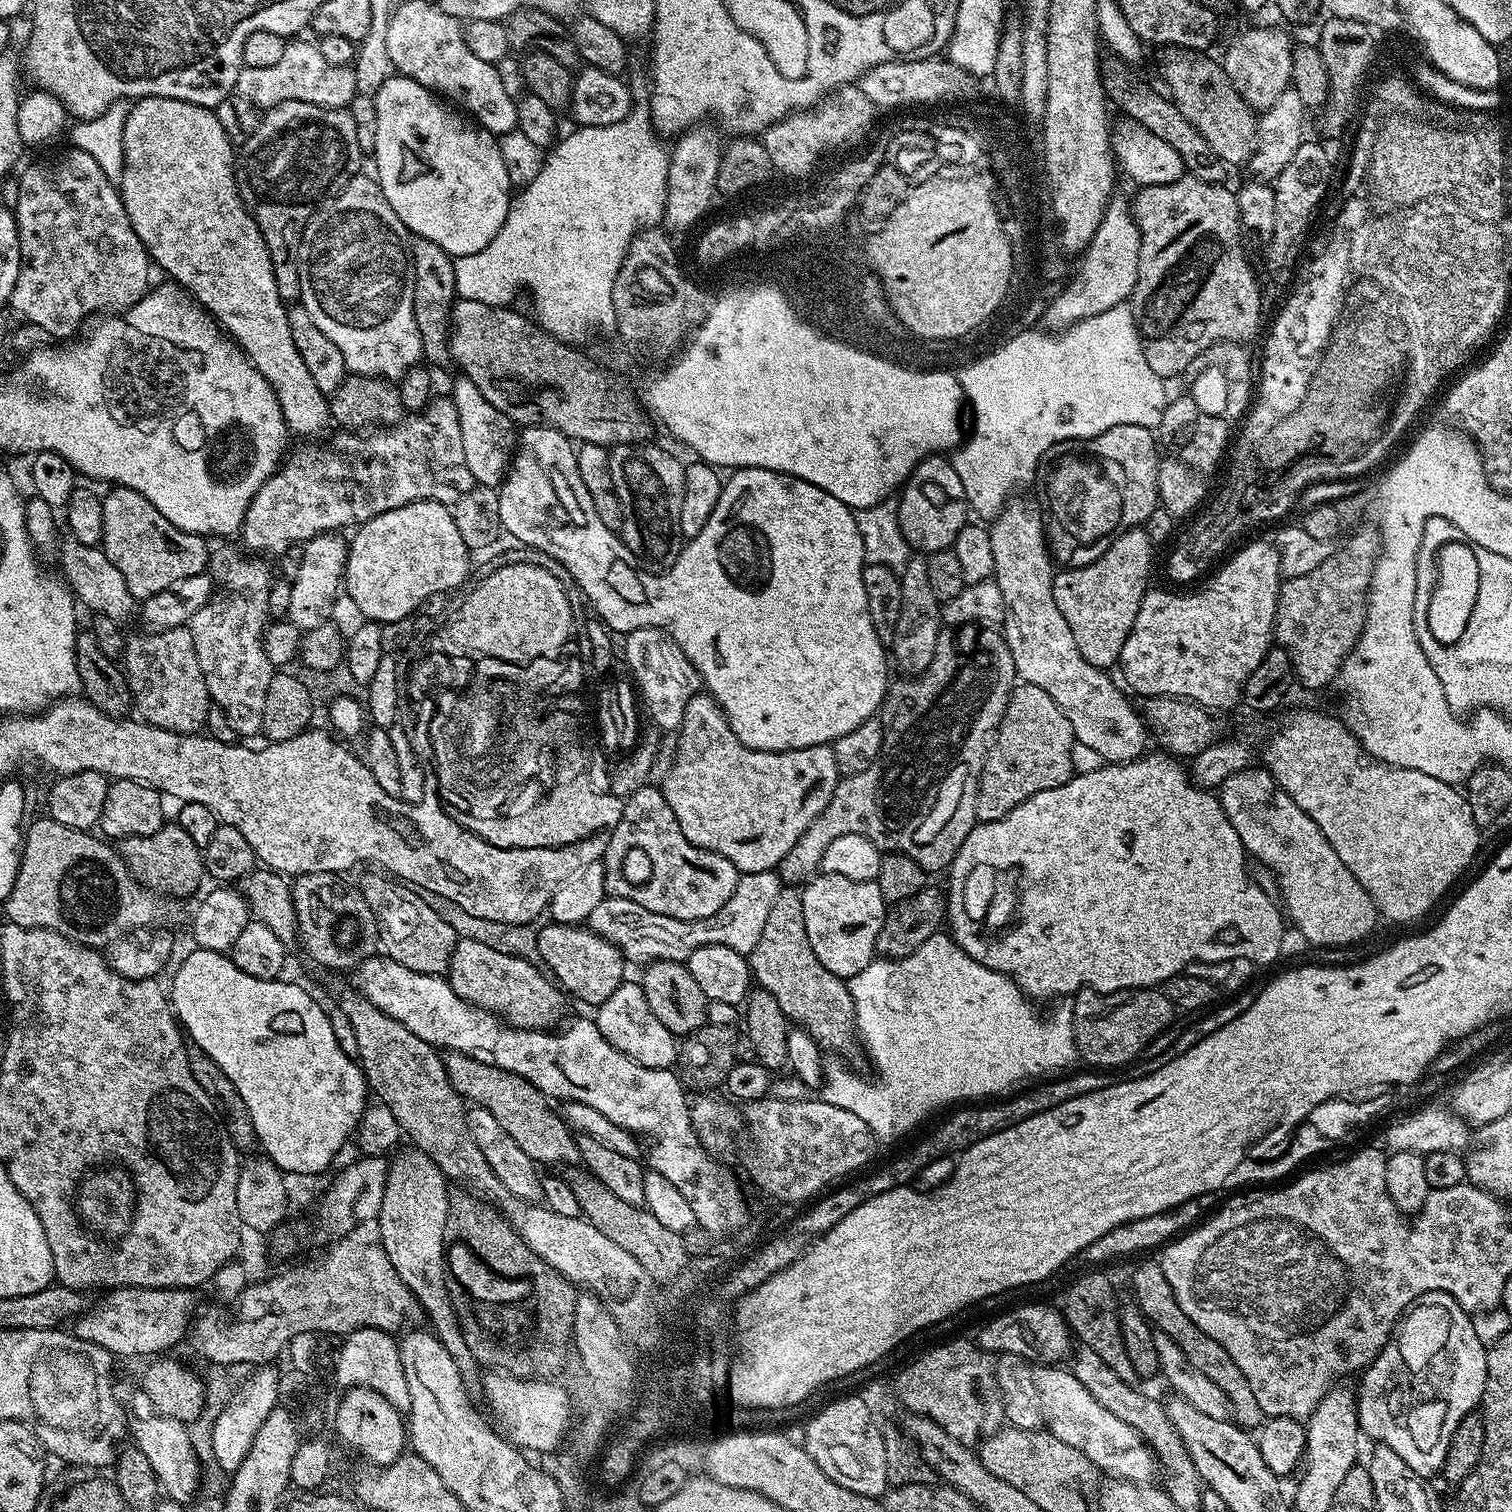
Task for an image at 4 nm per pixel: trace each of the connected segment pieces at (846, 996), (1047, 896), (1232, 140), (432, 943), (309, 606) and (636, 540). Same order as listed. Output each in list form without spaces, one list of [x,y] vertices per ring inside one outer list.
[[[785,887],[778,898],[774,898],[762,938],[758,938],[758,946],[754,946],[748,956],[748,967],[752,970],[755,983],[774,994],[789,1021],[807,1031],[821,1049],[833,1048],[836,1051],[833,1053],[840,1054],[854,1040],[857,1030],[852,995],[841,977],[830,974],[830,970],[818,962],[818,954],[814,954],[810,946],[810,938],[806,938],[802,898],[795,887]]]
[[[1163,750],[1155,751],[1128,764],[1105,763],[1091,774],[1073,774],[1062,786],[1026,798],[1014,806],[1010,814],[973,824],[970,834],[966,834],[966,842],[962,842],[947,869],[946,920],[949,925],[952,923],[952,939],[970,954],[970,958],[982,962],[982,966],[1006,974],[1033,1001],[1039,1002],[1047,996],[1071,997],[1082,988],[1093,988],[1095,992],[1123,992],[1125,988],[1160,986],[1172,976],[1183,973],[1192,961],[1240,962],[1245,956],[1252,964],[1272,964],[1280,956],[1285,917],[1275,899],[1272,901],[1258,885],[1248,881],[1249,861],[1238,838],[1238,830],[1230,826],[1230,818],[1224,813],[1223,803],[1217,797],[1215,800],[1211,791],[1193,784],[1185,765],[1183,768],[1177,757]]]
[[[1175,46],[1165,47],[1161,52],[1164,53],[1160,56],[1160,72],[1164,75],[1164,84],[1169,88],[1167,91],[1172,103],[1176,104],[1180,113],[1195,126],[1198,134],[1202,134],[1202,138],[1210,142],[1218,158],[1222,158],[1229,166],[1243,165],[1256,150],[1257,113],[1240,97],[1223,67],[1217,61],[1215,64],[1208,54],[1201,54],[1196,50],[1181,50]]]
[[[388,874],[368,876],[358,884],[376,919],[376,934],[383,955],[415,972],[444,976],[458,939],[456,931],[429,906],[417,889]]]
[[[321,532],[320,535],[303,543],[302,568],[298,571],[298,576],[291,581],[290,610],[286,620],[304,632],[329,623],[333,619],[332,611],[336,608],[336,599],[342,596],[349,541],[343,540],[340,536],[343,535],[336,532]]]
[[[648,443],[620,444],[613,447],[608,453],[608,465],[614,491],[622,506],[622,526],[618,535],[628,547],[629,553],[649,573],[659,574],[674,566],[682,547],[680,515],[685,465],[680,464],[679,458],[671,456],[666,449]]]

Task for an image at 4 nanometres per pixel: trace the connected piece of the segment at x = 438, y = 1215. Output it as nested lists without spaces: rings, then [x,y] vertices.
[[[408,1146],[405,1152],[399,1152],[391,1157],[388,1165],[386,1194],[382,1194],[382,1210],[378,1217],[378,1243],[390,1258],[398,1278],[402,1278],[402,1282],[412,1292],[419,1307],[423,1311],[426,1310],[435,1335],[440,1339],[456,1338],[456,1334],[461,1332],[460,1322],[452,1303],[450,1276],[444,1273],[444,1235],[449,1235],[450,1232],[450,1184],[421,1148]]]

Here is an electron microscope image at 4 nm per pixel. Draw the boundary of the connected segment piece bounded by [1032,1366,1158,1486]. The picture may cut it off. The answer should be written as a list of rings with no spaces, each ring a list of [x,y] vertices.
[[[1040,1366],[1035,1369],[1032,1381],[1036,1387],[1036,1397],[1040,1400],[1042,1420],[1047,1431],[1054,1434],[1066,1446],[1074,1446],[1074,1450],[1082,1450],[1090,1462],[1103,1473],[1111,1477],[1131,1480],[1132,1483],[1141,1486],[1147,1485],[1152,1475],[1157,1475],[1158,1465],[1156,1457],[1152,1455],[1152,1449],[1118,1414],[1110,1414],[1078,1382],[1078,1378],[1071,1371],[1060,1369],[1060,1366]]]

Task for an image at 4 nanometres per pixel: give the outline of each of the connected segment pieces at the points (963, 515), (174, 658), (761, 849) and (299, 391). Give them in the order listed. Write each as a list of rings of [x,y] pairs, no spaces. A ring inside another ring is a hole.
[[[929,454],[917,464],[899,493],[898,503],[900,530],[905,542],[912,550],[921,548],[924,554],[951,549],[970,516],[962,478],[958,478],[951,459],[940,454]]]
[[[191,627],[171,628],[155,635],[156,648],[134,648],[133,660],[122,664],[135,711],[145,724],[171,732],[199,733],[205,727],[213,702],[204,686],[202,666],[198,666]]]
[[[711,694],[690,698],[675,739],[676,760],[662,783],[666,802],[670,810],[674,810],[674,818],[691,844],[722,854],[722,858],[729,860],[741,874],[779,869],[782,858],[794,848],[794,842],[798,842],[818,814],[826,810],[842,779],[827,744],[785,752],[763,752],[746,746],[734,734],[720,703]]]
[[[141,96],[127,109],[125,118],[125,132],[122,134],[122,146],[124,147],[124,168],[118,177],[118,191],[126,214],[138,234],[138,238],[143,242],[153,265],[156,264],[165,272],[165,277],[171,278],[185,292],[191,294],[196,303],[220,325],[221,329],[235,343],[239,344],[245,356],[251,360],[252,365],[270,382],[274,394],[278,398],[278,404],[284,415],[284,420],[288,423],[289,433],[300,436],[312,436],[315,432],[320,432],[330,424],[329,417],[329,397],[322,390],[318,390],[318,385],[314,382],[310,370],[306,370],[306,362],[302,362],[302,354],[298,354],[298,346],[294,346],[294,338],[290,334],[290,322],[288,321],[288,308],[285,301],[280,298],[278,282],[274,278],[274,266],[270,258],[270,250],[254,222],[254,218],[245,208],[240,191],[236,185],[236,169],[238,160],[234,155],[233,141],[228,139],[226,130],[222,122],[218,122],[215,111],[210,108],[203,108],[190,102],[182,102],[174,98],[158,98],[157,96]]]

